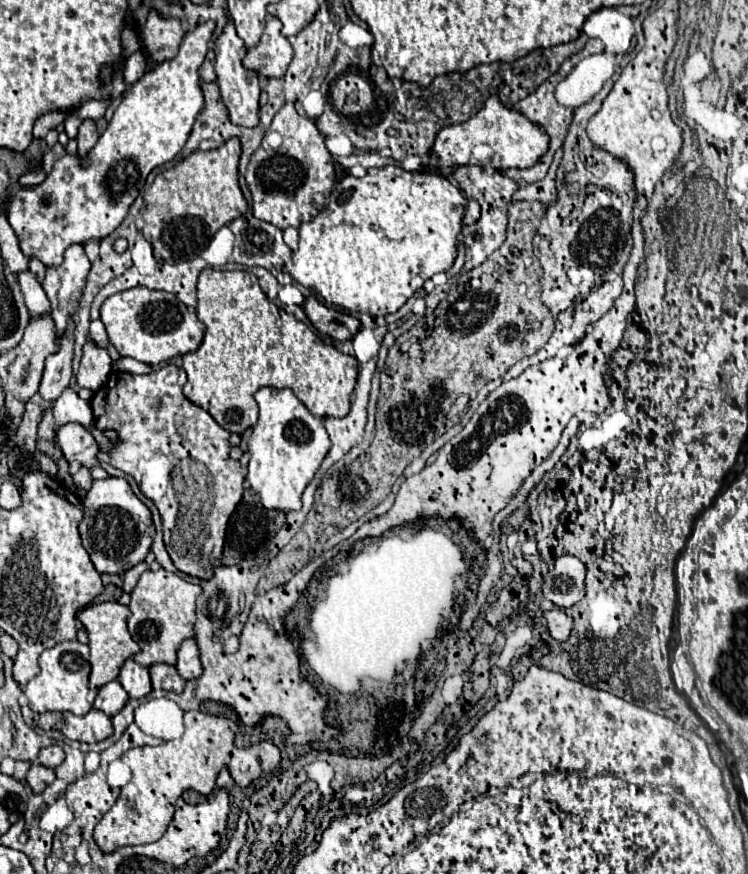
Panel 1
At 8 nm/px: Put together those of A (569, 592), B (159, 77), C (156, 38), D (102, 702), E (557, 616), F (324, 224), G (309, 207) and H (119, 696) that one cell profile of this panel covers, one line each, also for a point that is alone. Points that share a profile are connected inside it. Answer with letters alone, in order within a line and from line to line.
A
B
C
D H
E
F
G

